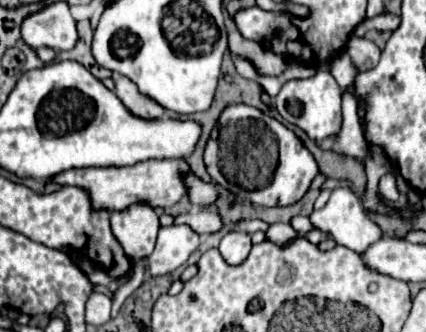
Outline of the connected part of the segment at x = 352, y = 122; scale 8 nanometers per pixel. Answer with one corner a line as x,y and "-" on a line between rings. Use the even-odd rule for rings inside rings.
344,93
340,133
336,133
336,137
322,139
318,147
359,160
366,156
368,150
368,143
364,137
356,115
356,99
350,93

